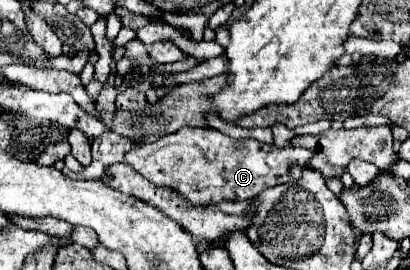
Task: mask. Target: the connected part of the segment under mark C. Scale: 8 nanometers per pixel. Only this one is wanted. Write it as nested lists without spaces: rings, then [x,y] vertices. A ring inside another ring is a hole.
[[[183,128],[175,134],[159,138],[153,144],[139,144],[125,154],[125,162],[131,164],[141,176],[155,182],[157,186],[169,186],[181,192],[181,196],[193,204],[217,204],[223,200],[233,200],[233,202],[253,200],[271,186],[299,180],[303,168],[307,168],[307,160],[311,160],[311,152],[301,146],[277,148],[273,144],[261,144],[257,140],[233,140],[209,128]]]

